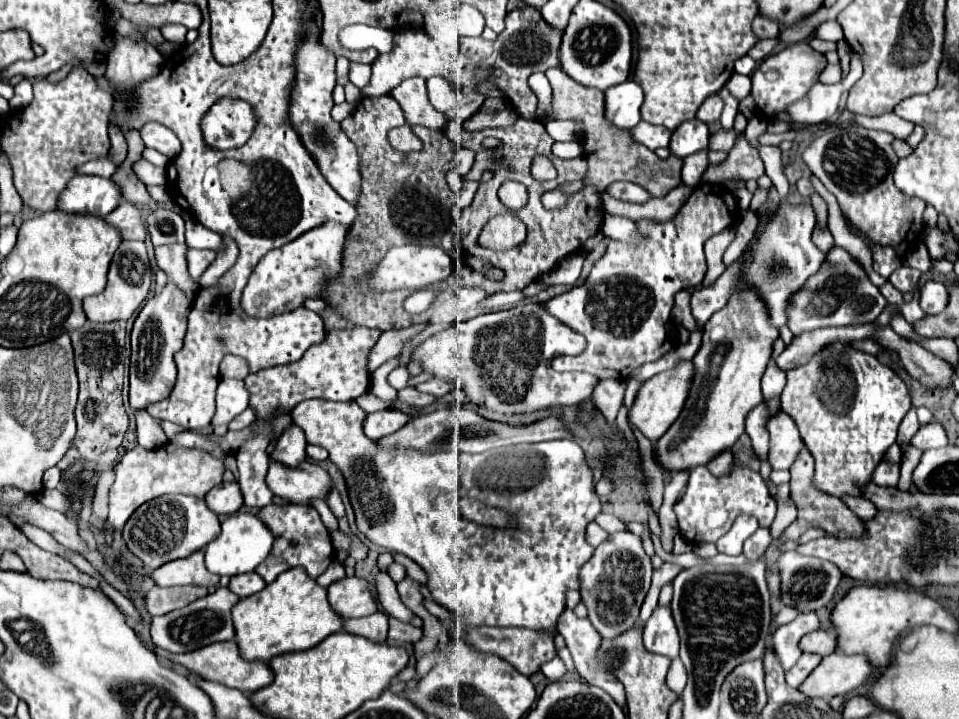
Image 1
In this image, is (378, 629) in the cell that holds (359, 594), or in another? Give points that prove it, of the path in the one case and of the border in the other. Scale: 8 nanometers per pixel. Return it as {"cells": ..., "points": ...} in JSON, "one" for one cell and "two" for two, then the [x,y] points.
{"cells":"two","points":[[345,619],[369,616],[370,614],[373,614],[374,612],[376,612],[376,610],[378,610]]}

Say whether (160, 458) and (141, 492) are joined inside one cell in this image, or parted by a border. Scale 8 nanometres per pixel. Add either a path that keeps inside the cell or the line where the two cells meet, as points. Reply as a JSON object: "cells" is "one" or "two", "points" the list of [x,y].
{"cells":"one","points":[[146,473]]}

